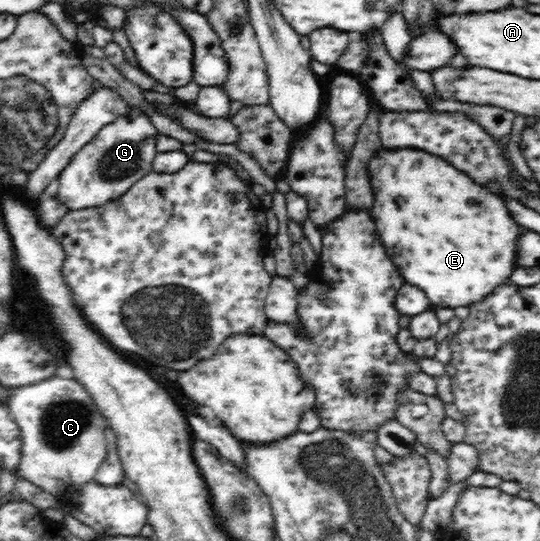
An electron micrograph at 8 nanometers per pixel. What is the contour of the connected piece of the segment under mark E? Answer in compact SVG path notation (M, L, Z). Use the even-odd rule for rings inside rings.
M386 149L379 150L371 160L369 160L369 175L371 175L371 188L375 192L375 202L373 202L373 208L371 208L371 214L373 214L373 220L375 220L375 226L377 226L377 234L381 238L381 244L385 246L385 252L389 254L389 258L393 258L393 264L397 268L401 268L401 276L405 278L405 282L417 286L419 290L423 290L427 294L427 298L435 304L435 306L441 306L441 308L457 308L457 306L469 306L473 302L479 302L483 296L487 296L489 292L493 292L499 284L507 282L511 272L513 272L513 258L515 258L515 242L517 242L517 236L521 232L521 228L511 220L511 216L507 214L505 210L505 204L489 194L487 190L481 190L479 184L475 184L473 180L467 174L459 172L459 170L453 168L449 162L442 160L440 157L433 154L425 153L421 150L414 149ZM413 190L415 190L415 234L413 234Z

